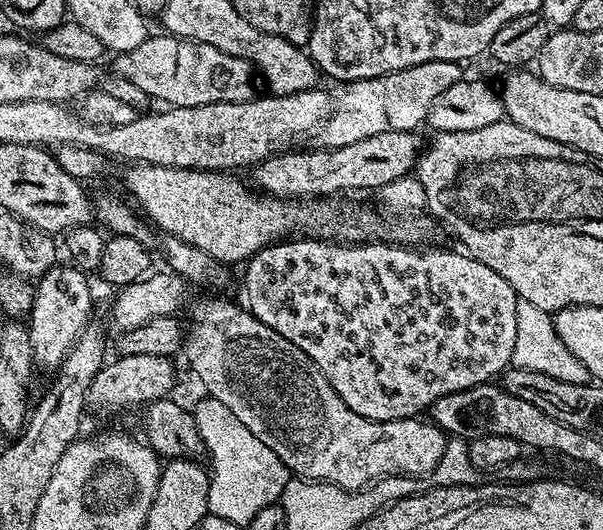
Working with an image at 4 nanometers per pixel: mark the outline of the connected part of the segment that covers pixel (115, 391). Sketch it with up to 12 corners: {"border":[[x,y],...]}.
{"border":[[120,354],[88,389],[87,409],[116,414],[169,397],[166,356]]}

